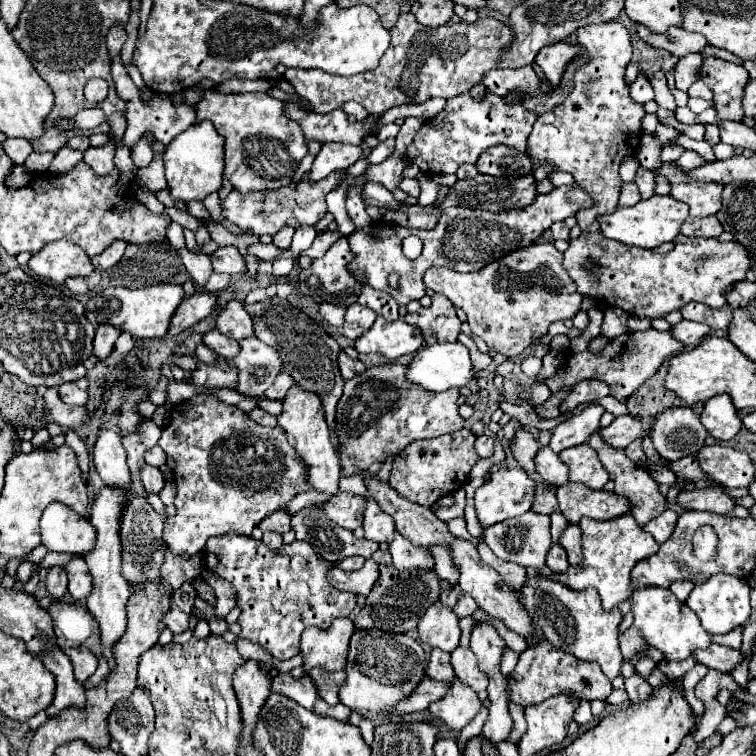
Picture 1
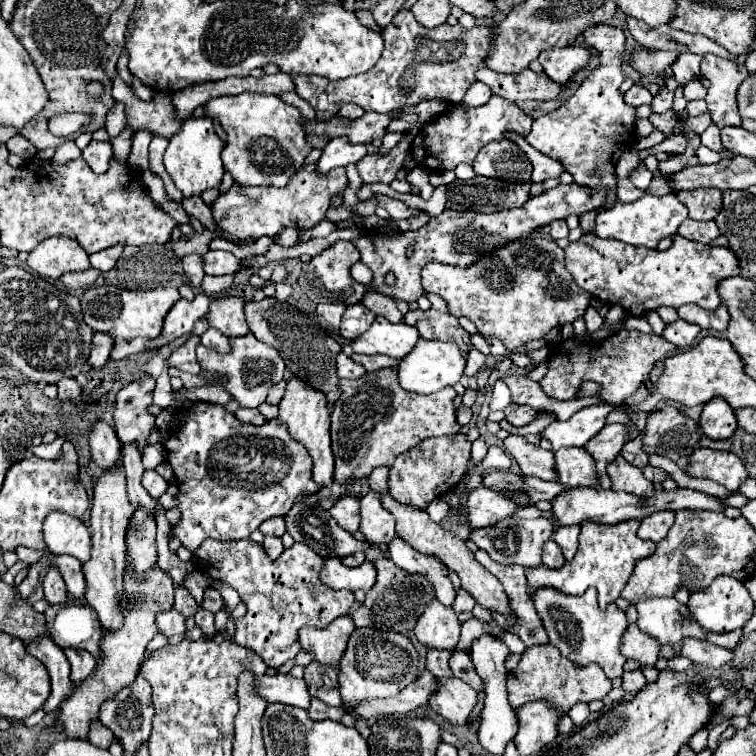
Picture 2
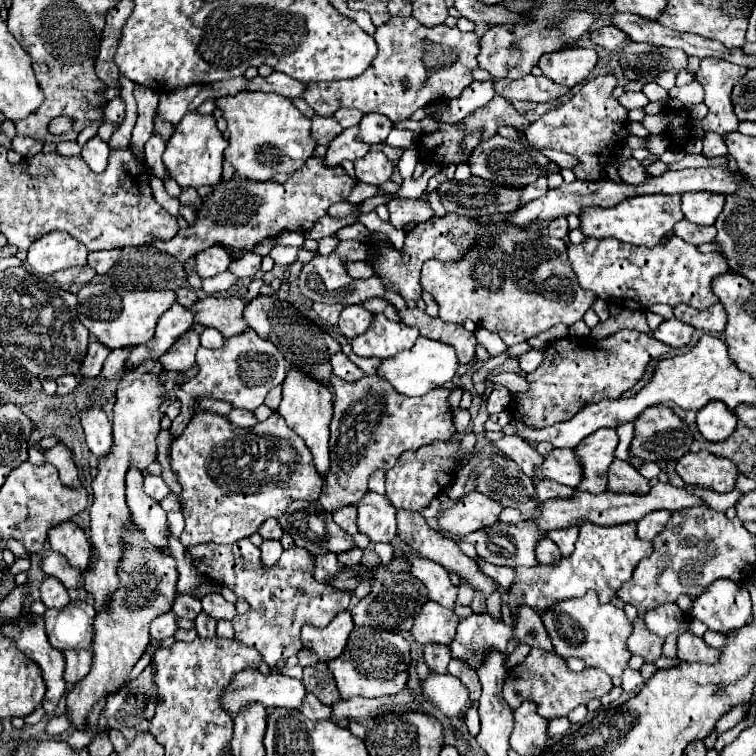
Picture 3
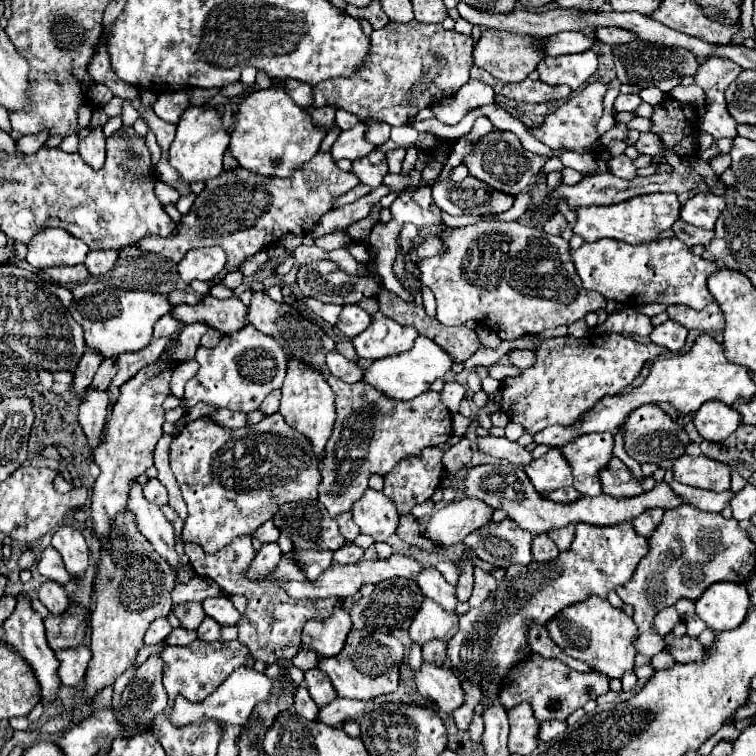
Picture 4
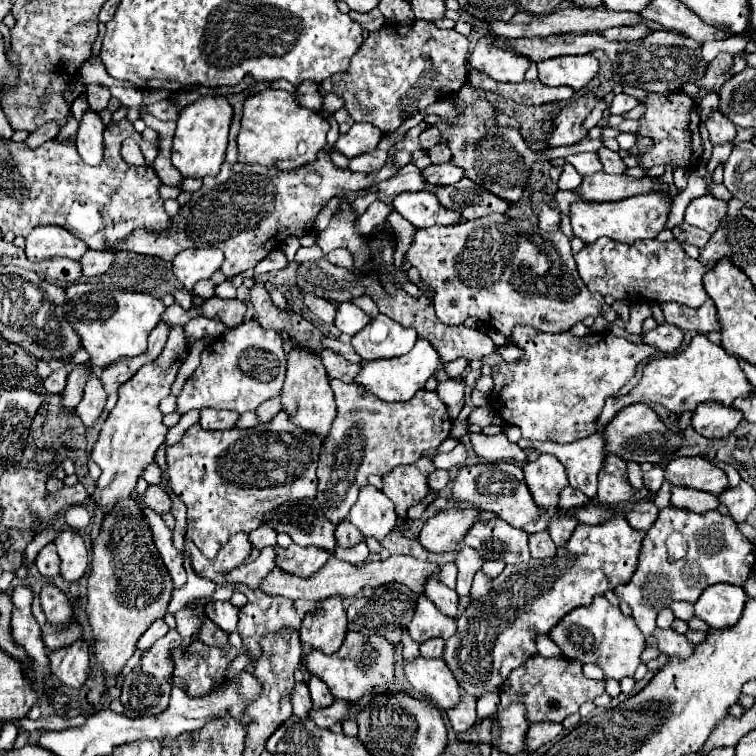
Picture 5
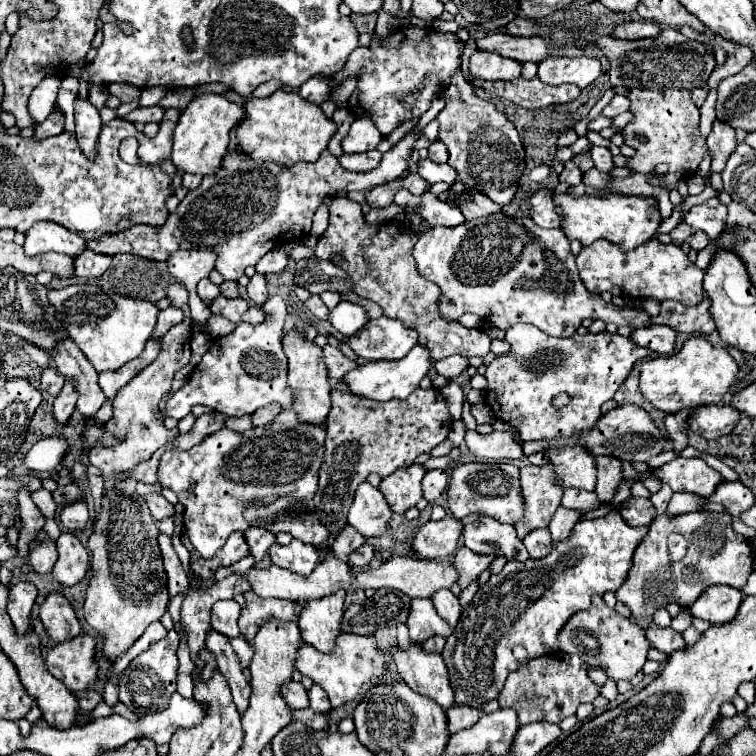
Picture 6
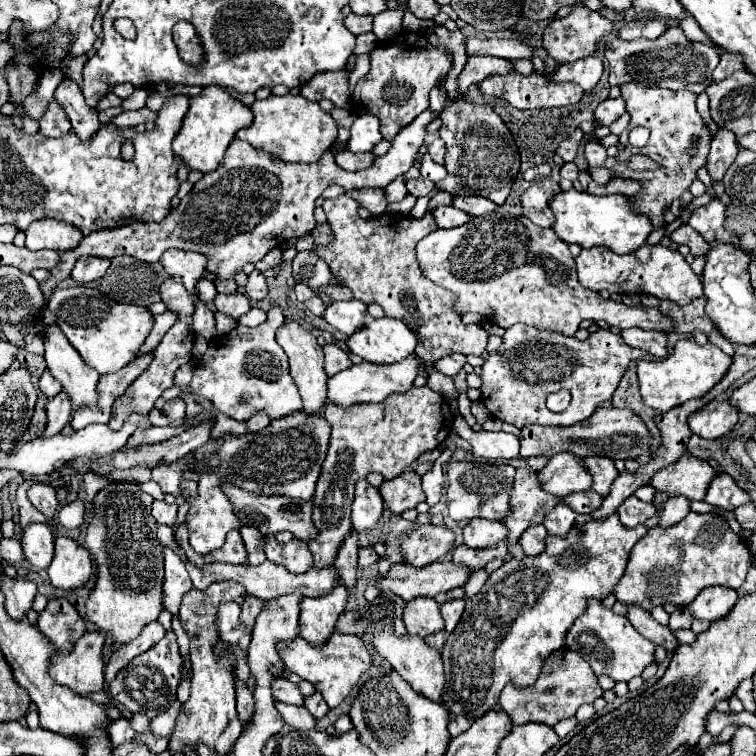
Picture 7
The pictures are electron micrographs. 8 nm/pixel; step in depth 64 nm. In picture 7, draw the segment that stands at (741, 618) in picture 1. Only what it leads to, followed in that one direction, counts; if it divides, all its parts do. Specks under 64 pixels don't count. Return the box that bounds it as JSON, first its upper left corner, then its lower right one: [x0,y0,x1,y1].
[688,586,738,622]

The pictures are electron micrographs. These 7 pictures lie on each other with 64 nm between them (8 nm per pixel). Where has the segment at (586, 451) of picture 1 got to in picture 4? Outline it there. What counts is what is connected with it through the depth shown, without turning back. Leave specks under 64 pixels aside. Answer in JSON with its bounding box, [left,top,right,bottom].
[524,448,574,494]

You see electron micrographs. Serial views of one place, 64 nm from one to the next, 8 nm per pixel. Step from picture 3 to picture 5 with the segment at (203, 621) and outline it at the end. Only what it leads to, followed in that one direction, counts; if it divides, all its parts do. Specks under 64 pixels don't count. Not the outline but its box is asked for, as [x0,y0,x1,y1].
[200,618,230,648]

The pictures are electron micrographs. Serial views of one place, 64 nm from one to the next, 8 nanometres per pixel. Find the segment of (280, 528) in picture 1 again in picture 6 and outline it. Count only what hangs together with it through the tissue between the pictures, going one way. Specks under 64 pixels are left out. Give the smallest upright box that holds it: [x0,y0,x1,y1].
[244,528,276,562]

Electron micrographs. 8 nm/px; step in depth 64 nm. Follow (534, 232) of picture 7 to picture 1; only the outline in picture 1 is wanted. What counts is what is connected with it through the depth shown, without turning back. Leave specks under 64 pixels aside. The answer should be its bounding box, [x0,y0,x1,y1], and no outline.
[424,242,584,358]

